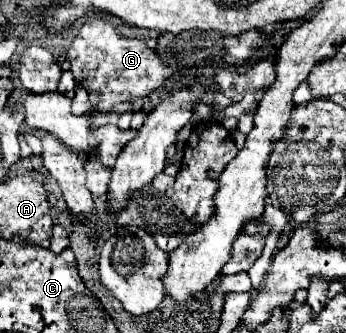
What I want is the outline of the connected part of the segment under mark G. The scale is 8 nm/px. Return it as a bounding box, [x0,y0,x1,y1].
[67,18,175,110]

